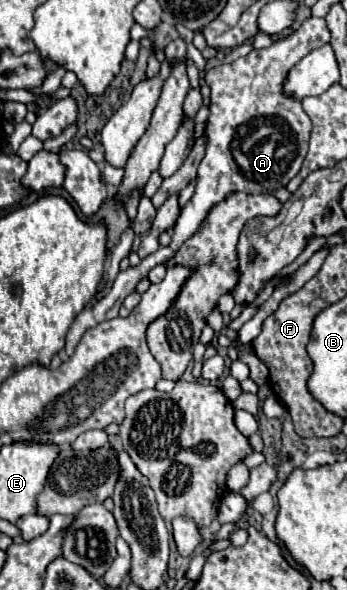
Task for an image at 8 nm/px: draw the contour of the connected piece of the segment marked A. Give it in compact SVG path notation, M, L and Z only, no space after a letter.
M308 18L300 30L282 42L274 42L270 48L252 50L248 56L234 60L232 64L222 64L206 72L206 84L210 86L210 118L204 130L206 136L206 154L198 166L196 190L190 202L182 208L172 242L158 248L158 252L146 256L138 266L130 266L120 272L112 284L112 290L98 302L88 304L80 316L74 320L66 336L66 352L72 356L82 334L100 322L112 320L118 316L118 310L124 298L134 292L136 284L148 276L150 268L168 262L178 248L198 232L200 224L208 212L234 192L262 194L284 188L298 172L308 152L308 138L312 122L302 110L302 104L294 96L282 92L282 84L294 64L298 64L310 50L320 48L330 42L330 30L326 28L324 18Z

